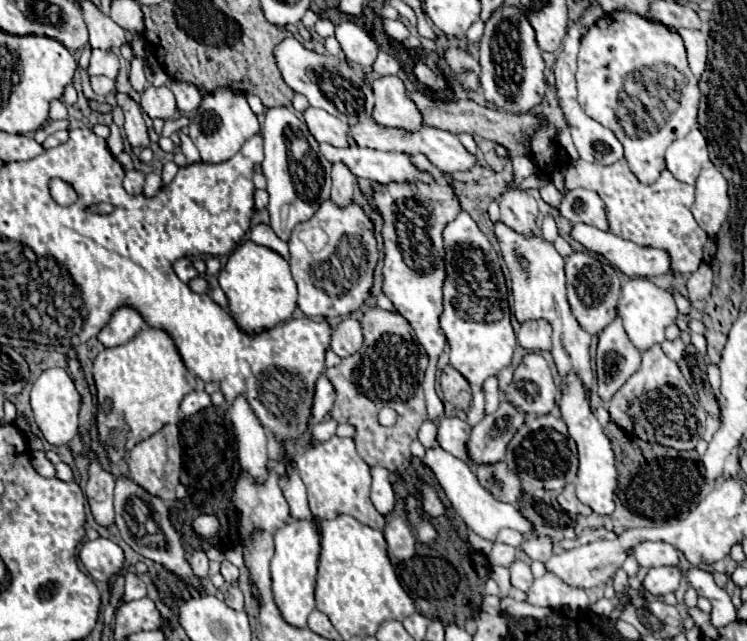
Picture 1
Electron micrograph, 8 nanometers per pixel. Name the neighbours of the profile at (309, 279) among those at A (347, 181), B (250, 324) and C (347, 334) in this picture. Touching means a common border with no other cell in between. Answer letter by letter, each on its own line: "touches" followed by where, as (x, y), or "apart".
A: touches (338, 205)
B: touches (295, 284)
C: touches (345, 315)

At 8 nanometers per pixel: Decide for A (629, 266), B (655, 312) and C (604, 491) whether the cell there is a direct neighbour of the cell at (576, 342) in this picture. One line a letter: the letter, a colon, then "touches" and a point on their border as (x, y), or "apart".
A: apart
B: apart
C: touches (580, 381)

